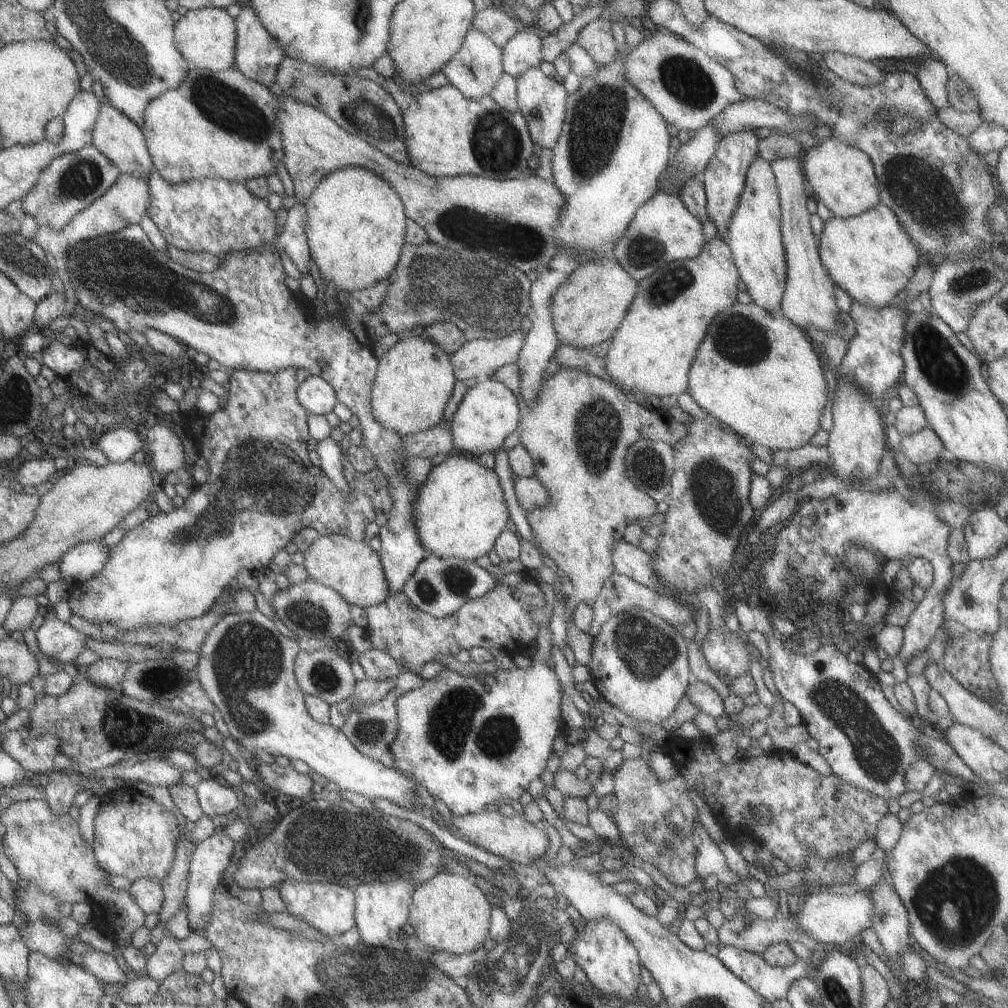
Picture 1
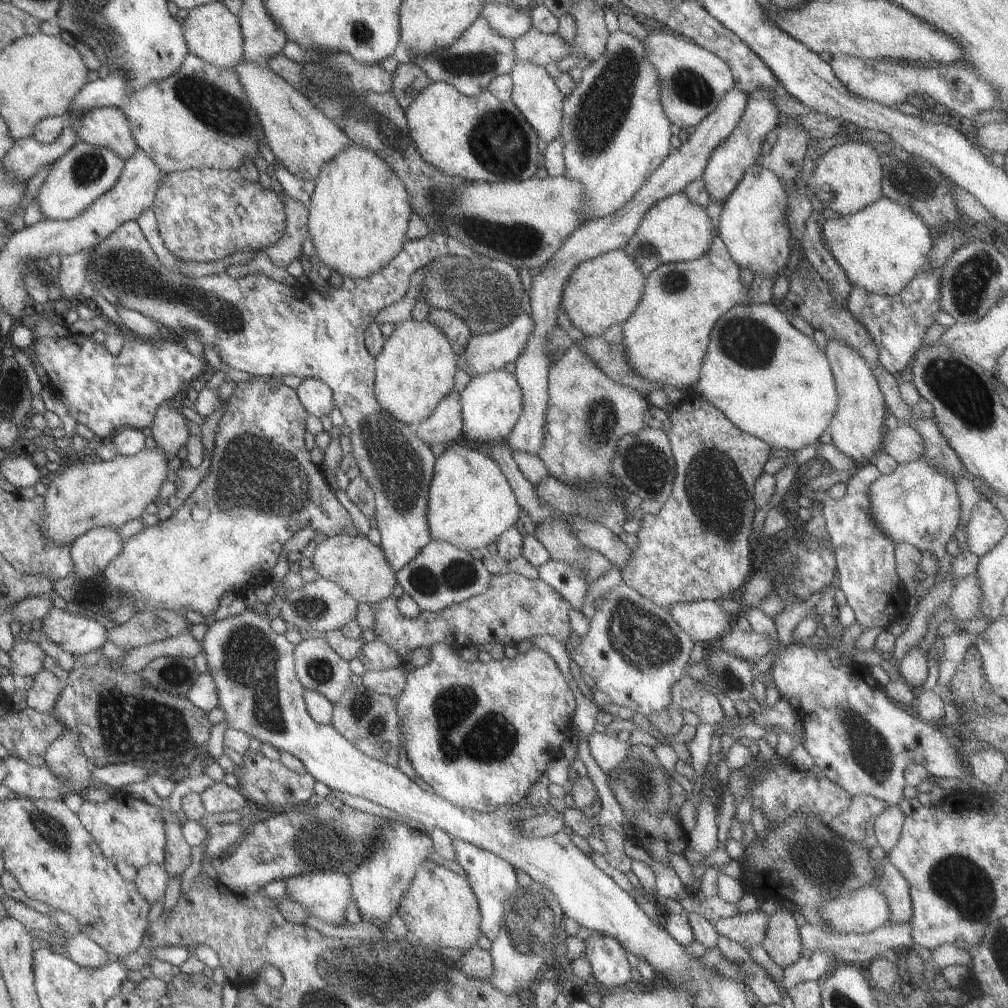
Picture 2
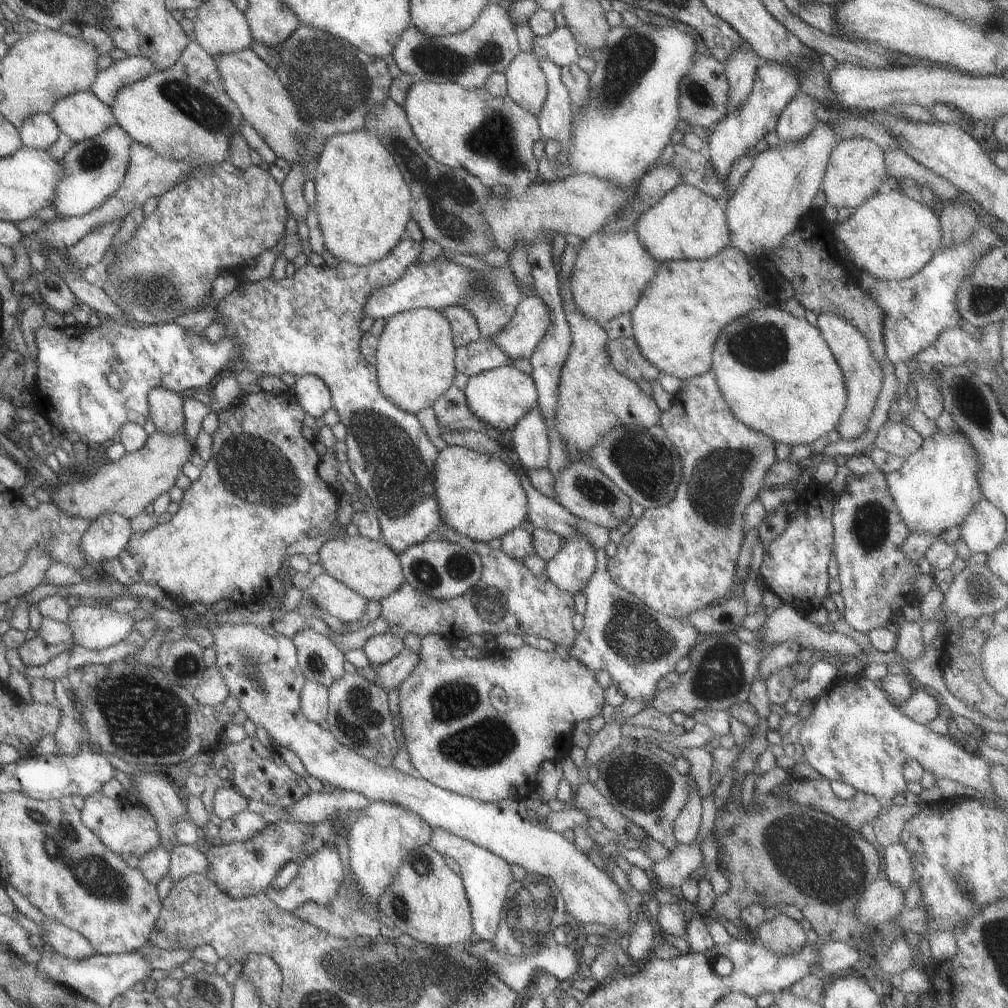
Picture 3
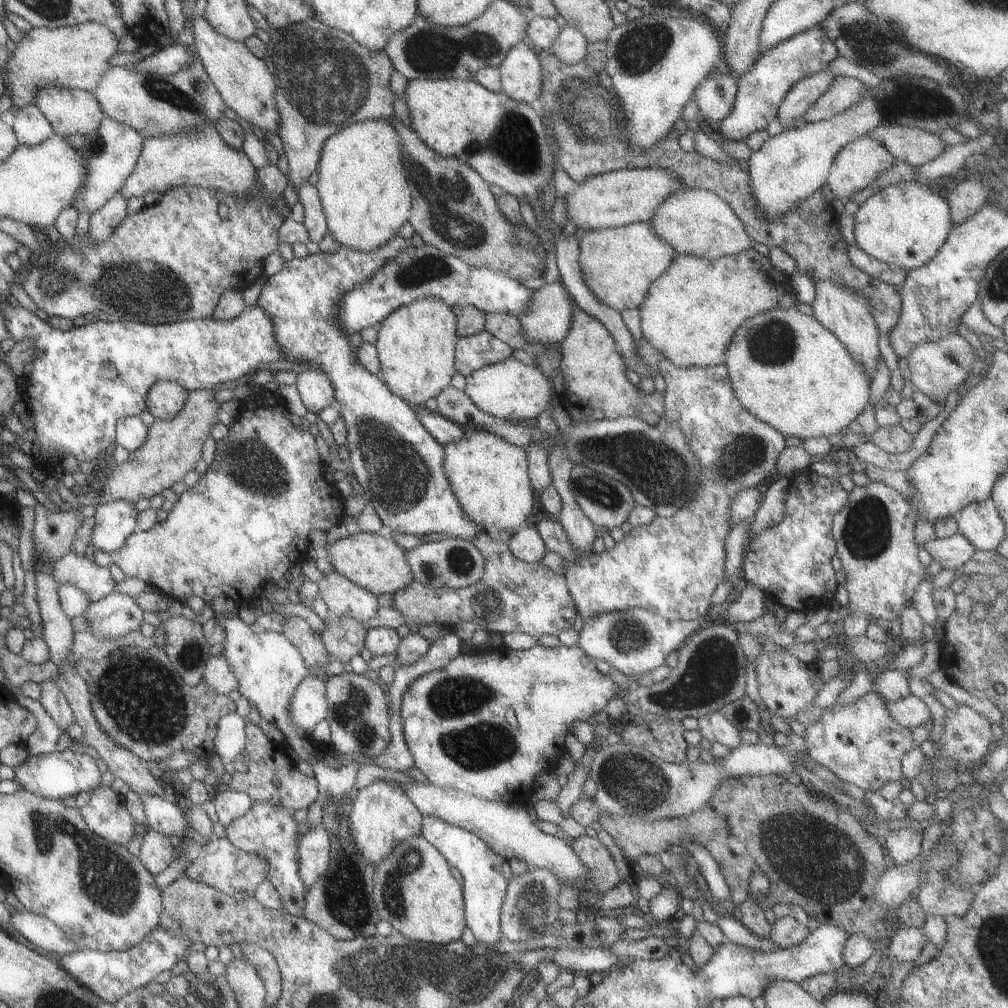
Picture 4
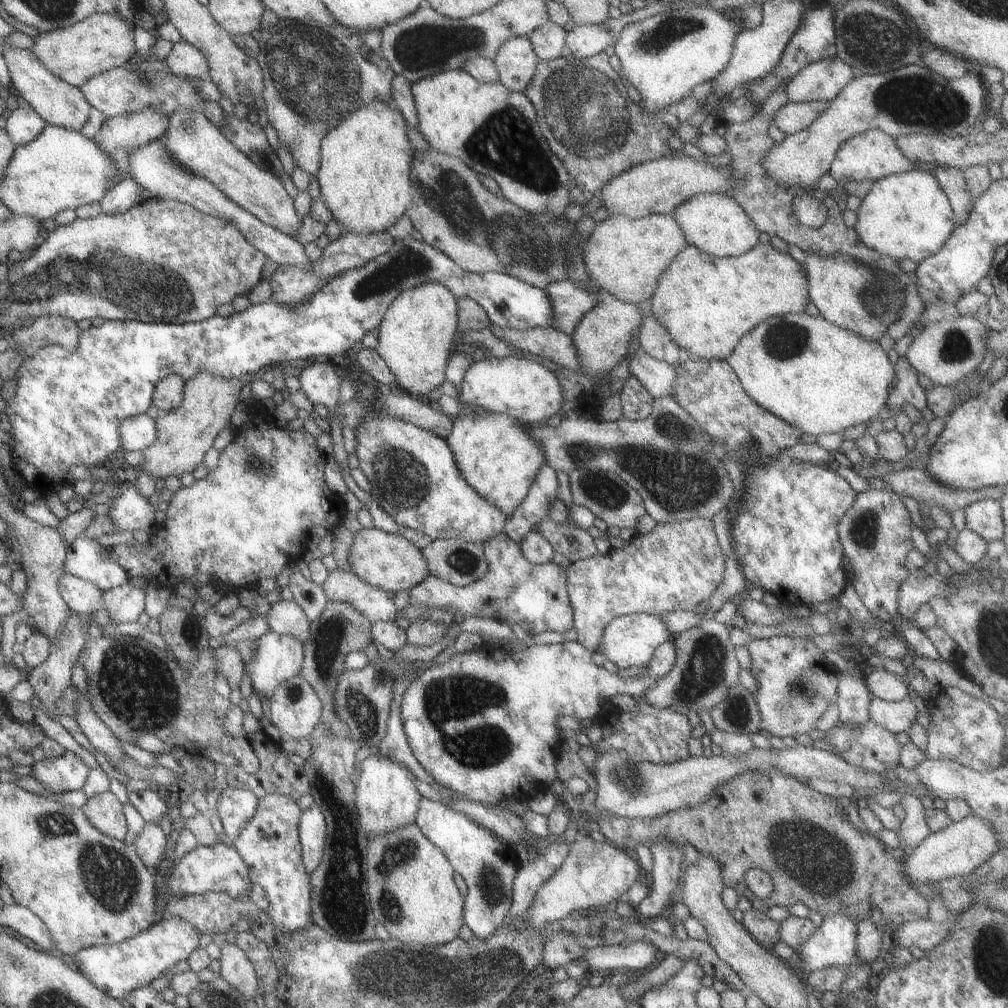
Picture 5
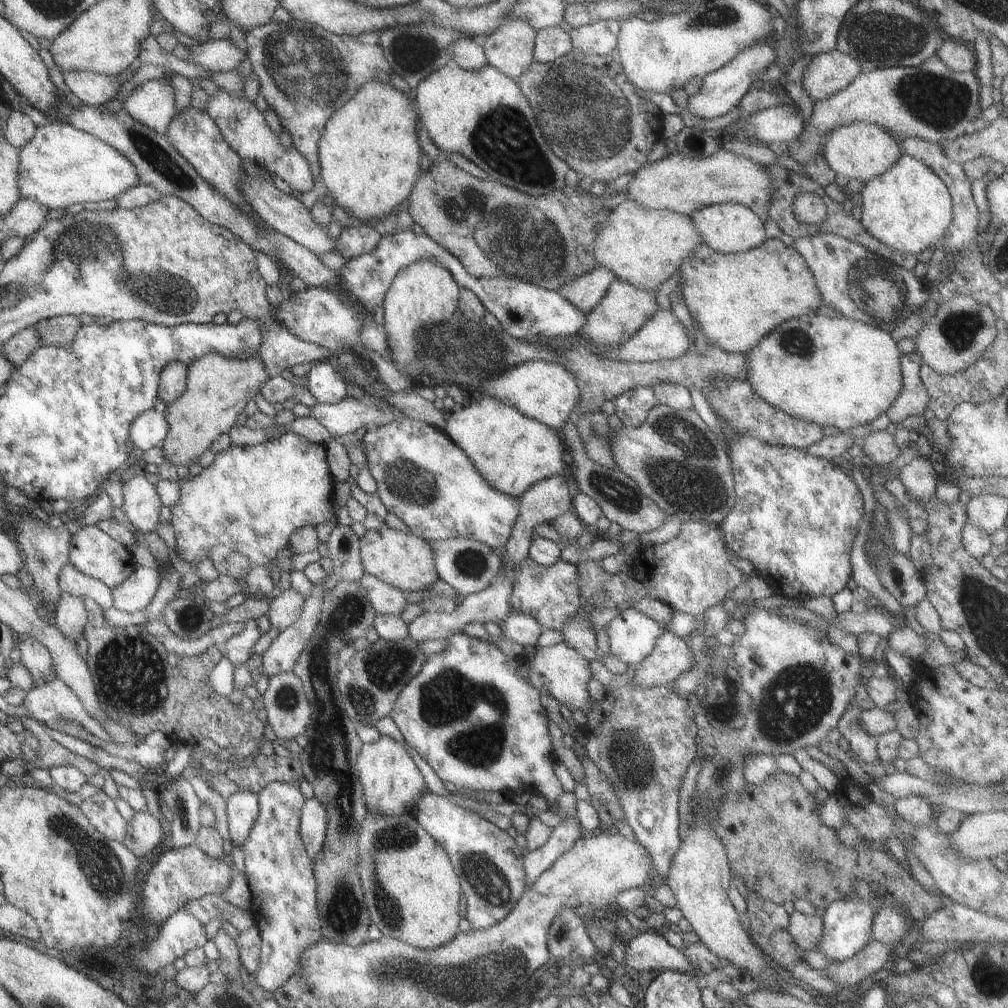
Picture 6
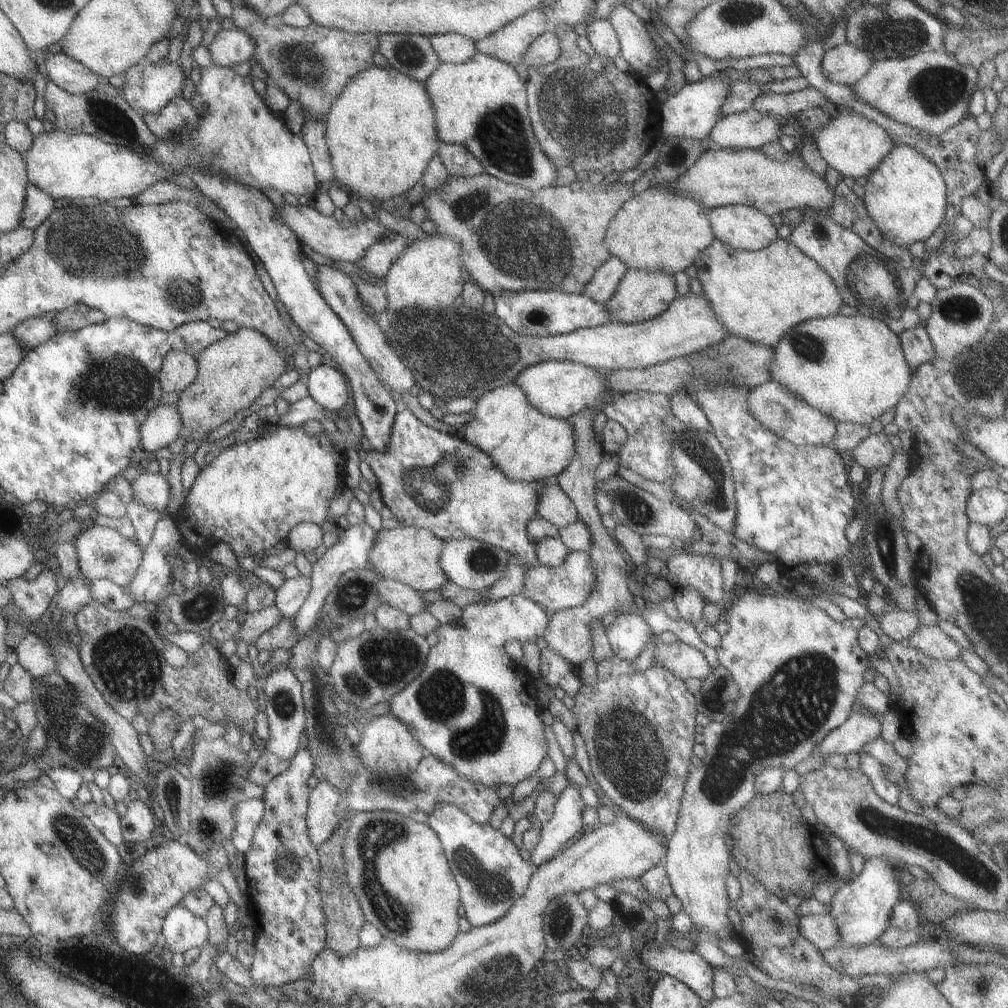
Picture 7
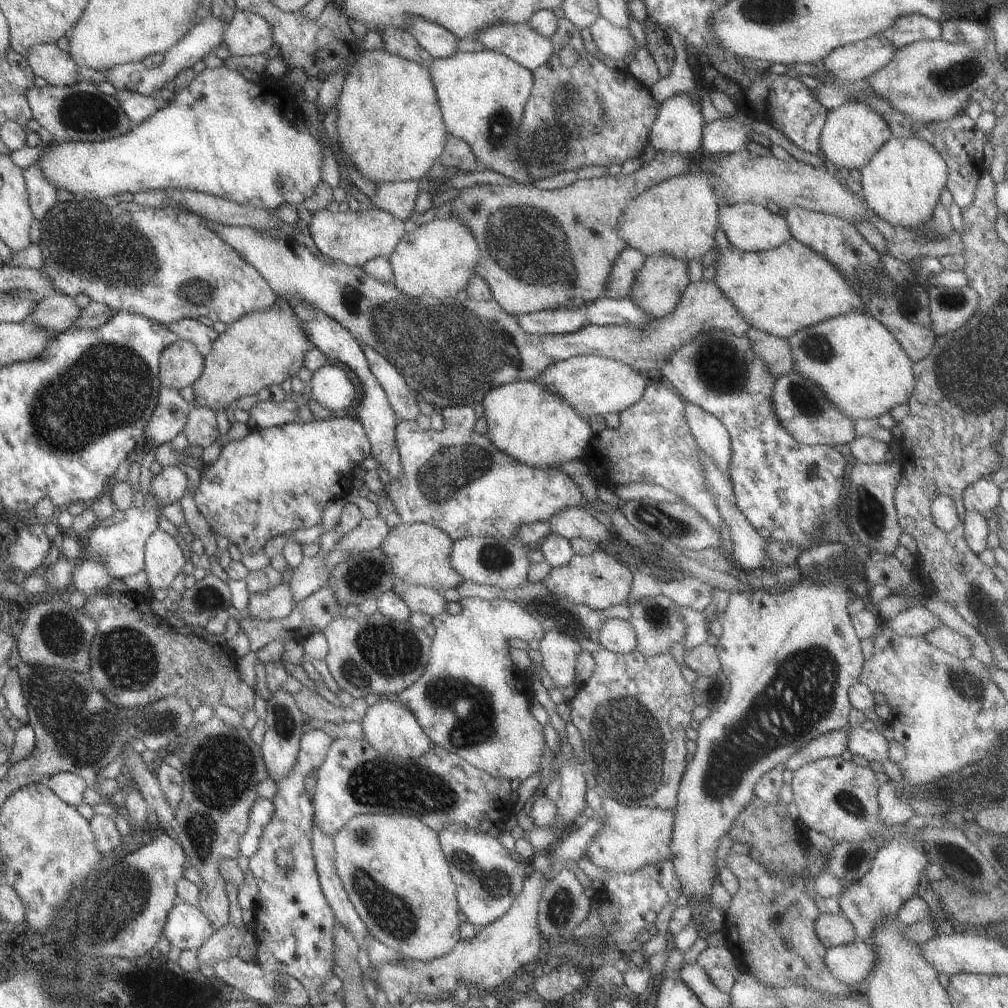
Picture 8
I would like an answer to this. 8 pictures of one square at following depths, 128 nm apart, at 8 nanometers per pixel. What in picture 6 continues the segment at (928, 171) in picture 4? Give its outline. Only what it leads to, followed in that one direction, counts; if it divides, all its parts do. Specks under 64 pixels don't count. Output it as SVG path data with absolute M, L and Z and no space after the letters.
M851 122L843 126L835 126L821 138L821 154L827 166L837 176L843 176L848 180L867 182L879 174L883 174L889 166L895 164L895 160L901 156L902 151L892 134L882 128L866 122Z

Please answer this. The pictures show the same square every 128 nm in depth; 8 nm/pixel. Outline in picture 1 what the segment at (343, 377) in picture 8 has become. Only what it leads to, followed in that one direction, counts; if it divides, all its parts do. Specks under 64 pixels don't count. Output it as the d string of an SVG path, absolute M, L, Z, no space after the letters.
M307 375L297 385L296 399L305 412L314 415L326 415L337 402L333 387L315 375Z

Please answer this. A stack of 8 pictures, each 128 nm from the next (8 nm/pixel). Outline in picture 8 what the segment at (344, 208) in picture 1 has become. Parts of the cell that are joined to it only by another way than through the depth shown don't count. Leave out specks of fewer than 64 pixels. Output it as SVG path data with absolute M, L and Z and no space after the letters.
M361 50L355 58L355 62L351 64L349 72L344 76L342 87L339 91L335 102L336 112L336 130L338 148L345 154L348 162L353 168L362 175L362 177L374 184L379 182L399 182L399 181L419 181L426 172L433 166L433 163L437 161L439 154L443 150L445 140L447 140L447 132L445 132L445 126L443 126L443 120L441 120L441 111L437 106L437 98L435 98L435 90L433 90L433 83L431 82L431 76L427 72L428 61L413 62L413 60L403 60L395 54L389 54L385 50Z

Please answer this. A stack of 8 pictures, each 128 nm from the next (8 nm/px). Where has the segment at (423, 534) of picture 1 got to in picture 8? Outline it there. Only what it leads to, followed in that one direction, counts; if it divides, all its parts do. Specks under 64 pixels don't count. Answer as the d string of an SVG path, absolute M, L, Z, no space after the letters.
M516 380L495 386L483 393L481 402L487 440L515 462L531 468L557 469L565 462L579 459L590 441L587 419L534 380Z

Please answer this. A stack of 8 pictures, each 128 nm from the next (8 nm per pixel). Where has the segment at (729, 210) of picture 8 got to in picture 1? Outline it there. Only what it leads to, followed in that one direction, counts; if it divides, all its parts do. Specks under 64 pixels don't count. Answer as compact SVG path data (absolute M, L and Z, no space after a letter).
M658 190L637 209L623 236L615 242L612 256L633 280L641 281L665 263L697 256L704 242L702 225L683 206L678 195Z

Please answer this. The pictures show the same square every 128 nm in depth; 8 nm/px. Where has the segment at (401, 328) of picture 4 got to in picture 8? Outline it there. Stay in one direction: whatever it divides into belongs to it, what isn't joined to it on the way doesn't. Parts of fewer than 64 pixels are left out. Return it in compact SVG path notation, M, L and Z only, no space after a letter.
M450 215L443 219L433 217L425 224L406 229L387 258L393 275L391 284L399 292L411 298L423 295L439 300L455 297L465 288L479 258L479 248L471 230L457 216Z

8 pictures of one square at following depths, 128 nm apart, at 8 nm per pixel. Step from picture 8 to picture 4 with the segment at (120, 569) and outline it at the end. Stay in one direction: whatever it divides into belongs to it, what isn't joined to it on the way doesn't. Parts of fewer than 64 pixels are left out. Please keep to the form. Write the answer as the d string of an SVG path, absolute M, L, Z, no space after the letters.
M73 552L65 553L61 558L54 560L51 576L58 585L77 586L87 596L89 602L99 600L109 594L116 583L111 578L107 567L97 566L90 560L89 553L86 556L77 556Z

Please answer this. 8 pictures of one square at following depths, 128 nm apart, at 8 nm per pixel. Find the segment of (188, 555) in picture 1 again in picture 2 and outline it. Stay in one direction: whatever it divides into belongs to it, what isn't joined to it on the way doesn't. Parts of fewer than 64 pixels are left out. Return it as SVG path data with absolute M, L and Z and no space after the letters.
M252 377L246 381L235 382L233 394L223 406L223 416L217 422L217 432L215 432L215 440L213 440L213 451L209 456L210 464L207 474L193 488L193 492L183 502L179 502L179 506L167 520L159 521L153 526L147 526L147 528L144 527L134 536L123 540L124 544L119 554L102 571L101 579L104 580L104 583L110 587L116 587L122 592L124 598L121 604L124 601L129 601L136 610L148 607L149 609L165 609L176 612L178 609L189 608L207 616L217 609L219 599L225 592L234 592L242 596L245 592L253 591L257 585L268 581L268 573L275 566L279 554L284 551L283 544L298 530L309 527L316 530L319 537L330 537L337 533L355 533L347 510L341 506L341 503L331 492L323 471L309 460L309 451L303 445L303 436L306 430L304 422L308 412L301 406L295 390L283 384L277 377Z

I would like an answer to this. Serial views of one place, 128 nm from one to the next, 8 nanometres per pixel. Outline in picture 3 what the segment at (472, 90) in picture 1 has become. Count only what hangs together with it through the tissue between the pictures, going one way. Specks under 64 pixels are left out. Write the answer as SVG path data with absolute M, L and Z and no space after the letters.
M489 2L471 26L453 35L431 37L409 26L399 36L389 56L397 69L413 81L453 82L465 89L482 87L489 74L503 73L515 54L520 52L514 26L507 11Z

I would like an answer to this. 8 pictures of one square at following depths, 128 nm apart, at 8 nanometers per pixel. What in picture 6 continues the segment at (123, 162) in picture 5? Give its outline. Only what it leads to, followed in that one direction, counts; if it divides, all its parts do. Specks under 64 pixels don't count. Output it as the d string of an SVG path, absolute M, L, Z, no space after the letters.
M165 74L135 86L122 101L122 107L135 122L157 134L165 134L175 115L173 88Z

